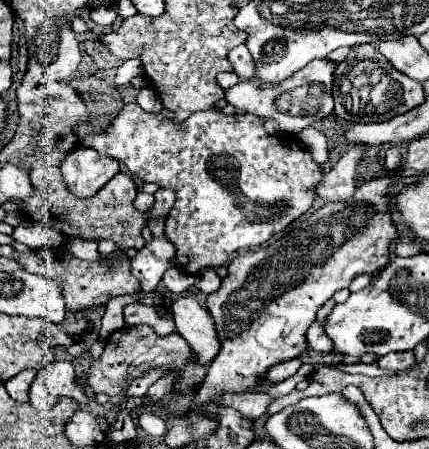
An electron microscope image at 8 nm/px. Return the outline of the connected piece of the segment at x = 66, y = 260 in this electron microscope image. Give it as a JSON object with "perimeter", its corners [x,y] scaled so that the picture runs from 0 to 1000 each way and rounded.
{"perimeter":[[[84,555],[70,563],[42,563],[37,581],[56,590],[70,608],[93,608],[126,621],[145,639],[145,657],[154,670],[154,688],[177,697],[186,688],[247,679],[261,661],[275,657],[317,657],[326,653],[326,630],[303,612],[303,586],[289,581],[275,599],[247,599],[233,586],[210,586],[177,577],[172,568],[154,563],[149,555]]]}

